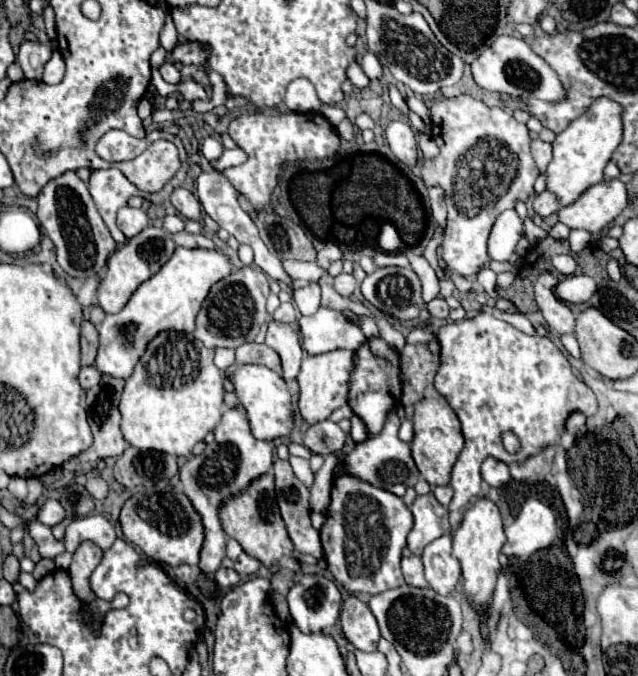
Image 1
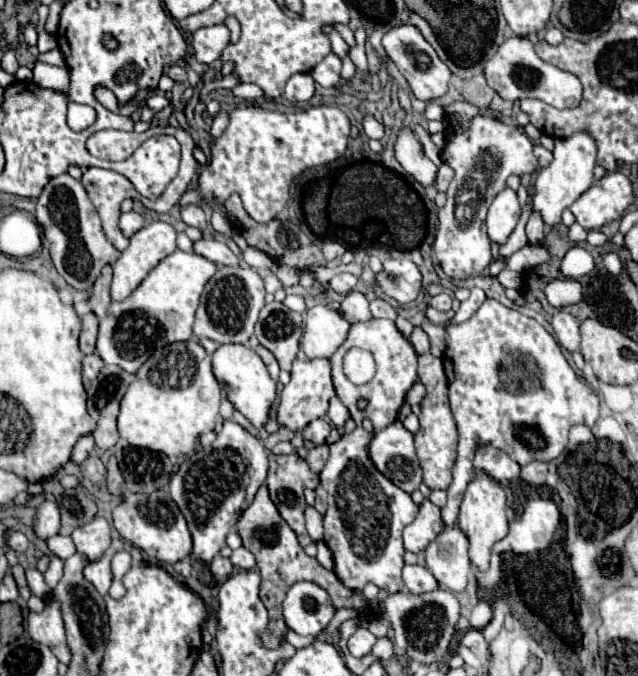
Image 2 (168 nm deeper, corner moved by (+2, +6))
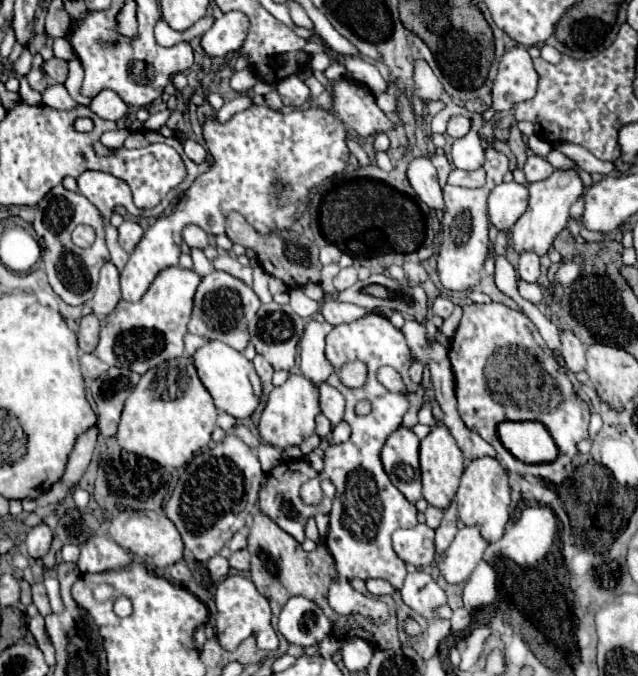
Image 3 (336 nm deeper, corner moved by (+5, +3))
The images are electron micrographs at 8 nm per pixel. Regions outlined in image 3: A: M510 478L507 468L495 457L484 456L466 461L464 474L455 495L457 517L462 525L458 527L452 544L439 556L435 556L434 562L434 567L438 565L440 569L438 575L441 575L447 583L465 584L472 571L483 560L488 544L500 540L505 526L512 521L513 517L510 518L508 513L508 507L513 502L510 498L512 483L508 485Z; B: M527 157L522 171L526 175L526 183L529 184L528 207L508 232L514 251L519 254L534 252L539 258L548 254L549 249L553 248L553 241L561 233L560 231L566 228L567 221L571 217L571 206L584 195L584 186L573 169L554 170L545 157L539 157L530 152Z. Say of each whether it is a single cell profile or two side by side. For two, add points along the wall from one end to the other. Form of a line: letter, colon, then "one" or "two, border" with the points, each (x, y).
A: two, border (462, 525), (477, 524), (480, 527), (480, 533), (489, 542)
B: two, border (554, 172), (542, 180), (529, 184)

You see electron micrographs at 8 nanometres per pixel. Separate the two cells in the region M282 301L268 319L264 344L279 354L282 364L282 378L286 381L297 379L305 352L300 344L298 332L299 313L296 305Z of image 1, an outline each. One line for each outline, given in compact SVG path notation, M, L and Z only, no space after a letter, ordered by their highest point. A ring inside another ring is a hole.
M282 301L274 313L270 314L270 318L278 322L297 325L299 319L298 309L293 302L288 301L288 303L285 304L285 301Z
M268 319L264 344L279 354L282 364L282 378L286 381L297 379L305 352L300 344L297 325Z

